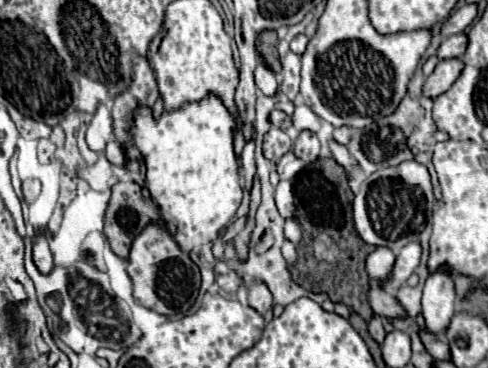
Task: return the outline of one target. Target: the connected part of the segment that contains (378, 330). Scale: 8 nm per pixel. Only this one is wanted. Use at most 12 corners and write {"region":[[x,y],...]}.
{"region":[[374,315],[368,323],[370,335],[378,343],[384,341],[382,317]]}

